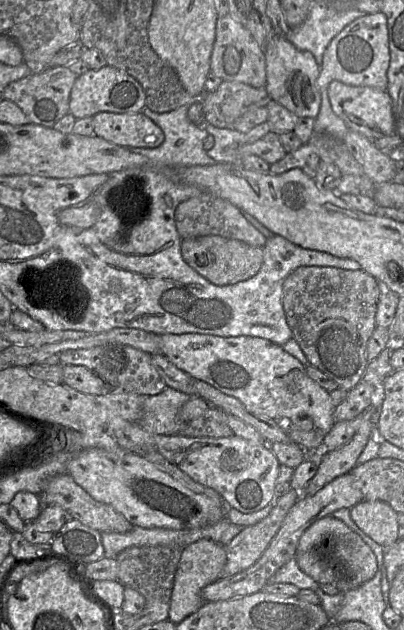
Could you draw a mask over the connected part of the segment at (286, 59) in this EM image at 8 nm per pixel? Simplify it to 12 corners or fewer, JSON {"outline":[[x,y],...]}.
{"outline":[[275,35],[264,47],[265,89],[299,118],[321,106],[320,66]]}

